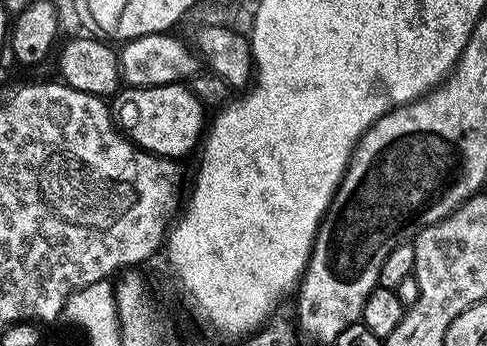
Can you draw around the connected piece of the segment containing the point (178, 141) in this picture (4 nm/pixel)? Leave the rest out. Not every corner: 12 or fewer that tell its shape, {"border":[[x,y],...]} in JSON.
{"border":[[184,83],[124,87],[114,121],[138,148],[181,159],[205,106]]}

